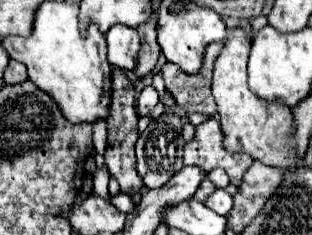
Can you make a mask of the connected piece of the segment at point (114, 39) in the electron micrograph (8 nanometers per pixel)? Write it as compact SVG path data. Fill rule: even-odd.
M115 26L107 32L107 60L111 66L123 70L135 70L139 52L139 36L137 30L127 26Z

